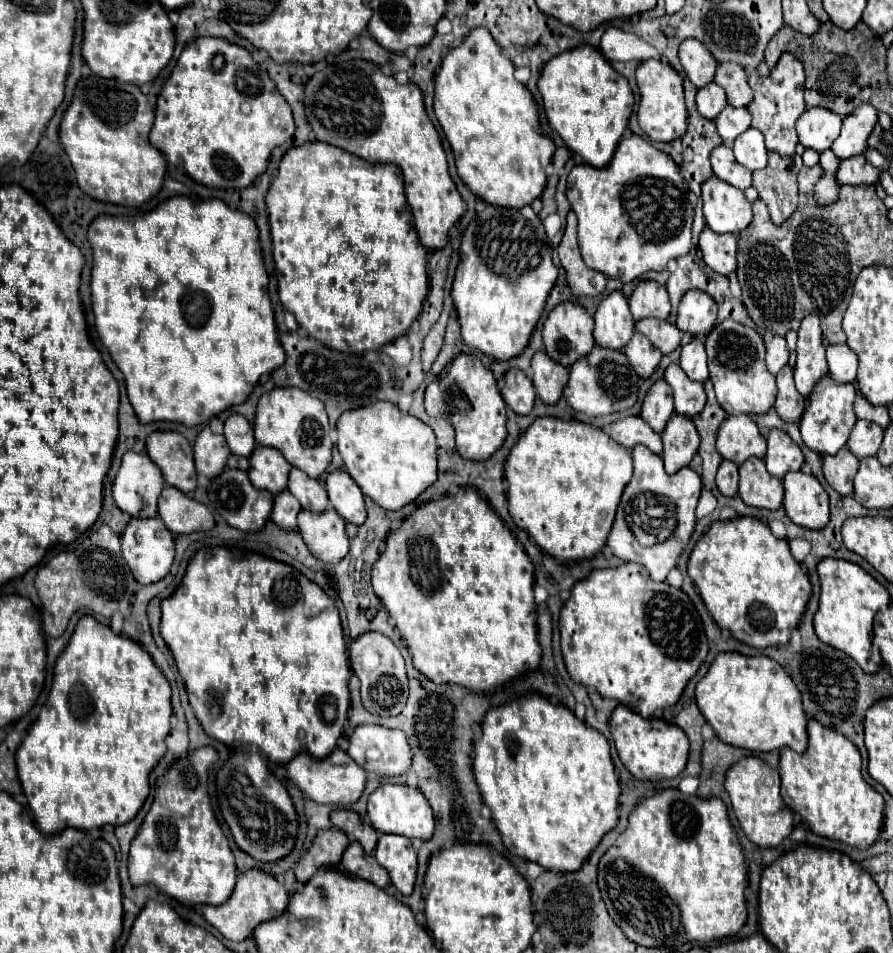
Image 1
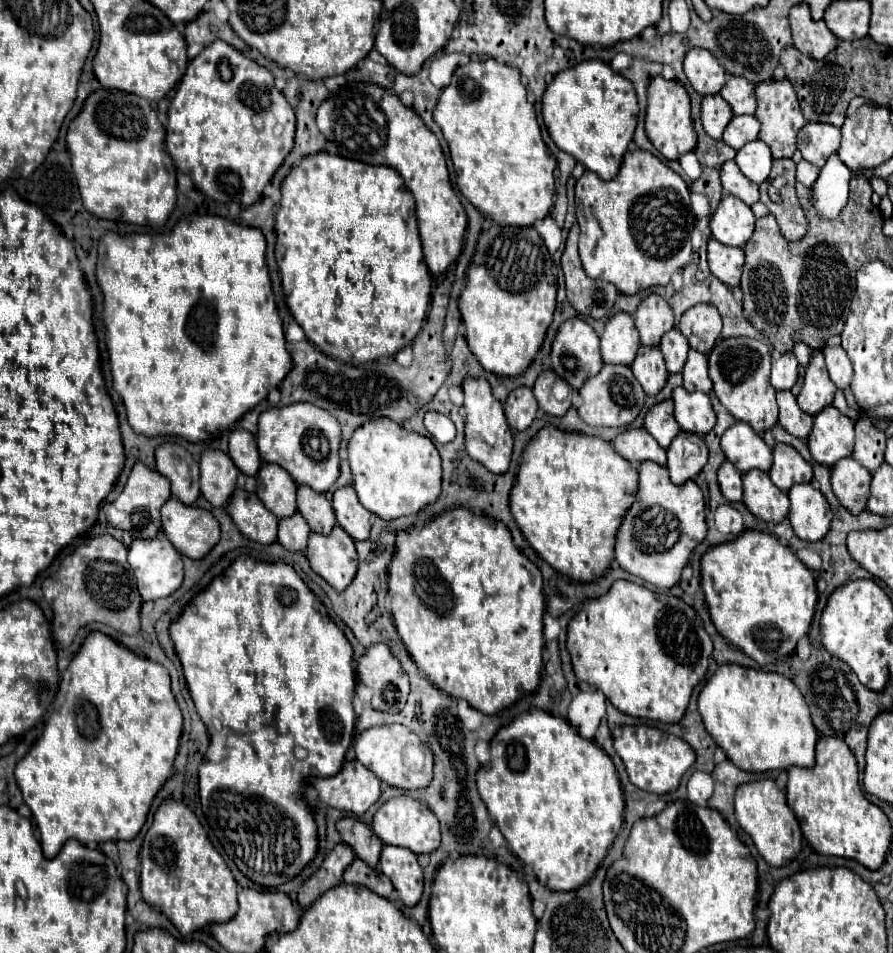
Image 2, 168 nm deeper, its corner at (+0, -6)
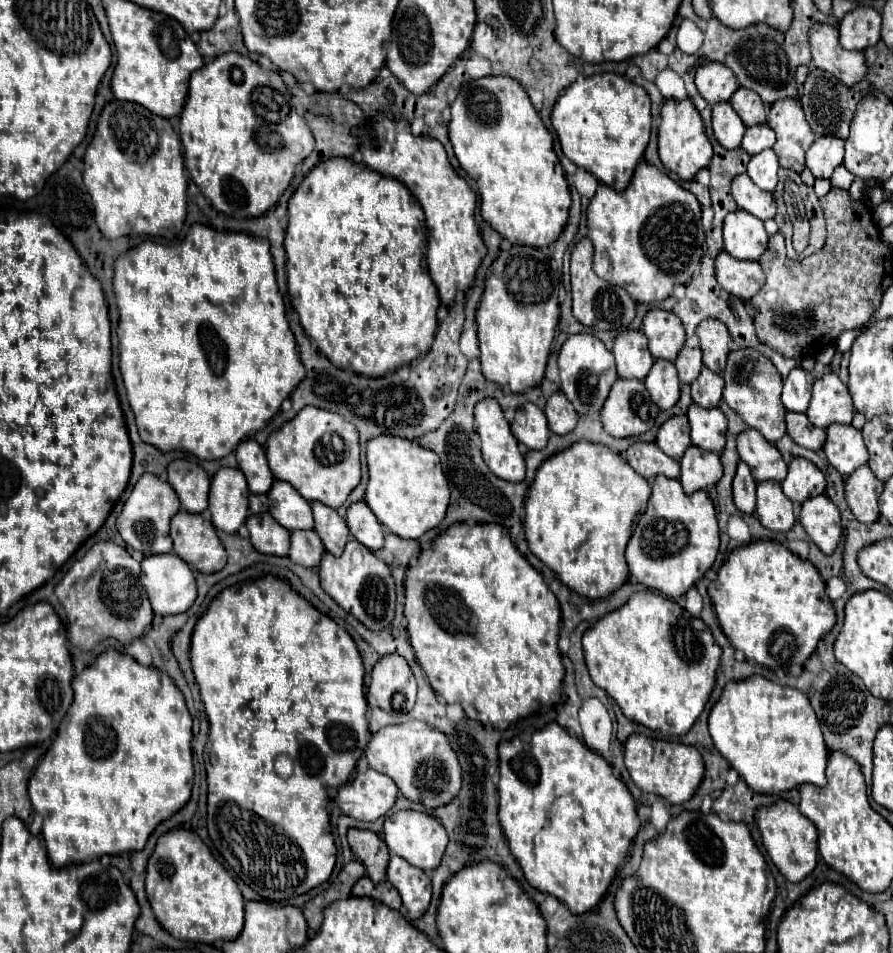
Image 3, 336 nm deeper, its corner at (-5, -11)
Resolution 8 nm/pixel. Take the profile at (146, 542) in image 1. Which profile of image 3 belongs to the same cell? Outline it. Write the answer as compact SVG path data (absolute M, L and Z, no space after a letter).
M172 552L144 556L144 560L142 560L142 584L148 592L154 614L160 614L160 616L186 612L192 606L192 602L196 600L194 572L190 570L190 566L184 560L180 560Z

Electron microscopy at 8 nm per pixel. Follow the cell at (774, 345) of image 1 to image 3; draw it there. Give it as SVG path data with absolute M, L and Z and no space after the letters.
M802 366L792 368L792 372L784 380L782 390L784 406L794 412L806 412L810 398L812 398L812 384L806 378L806 370Z

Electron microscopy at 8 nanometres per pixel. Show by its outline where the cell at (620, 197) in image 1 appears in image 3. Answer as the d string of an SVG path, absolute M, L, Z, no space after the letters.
M640 162L634 170L634 176L624 192L598 184L596 194L592 196L586 210L588 236L594 244L594 272L614 284L622 286L636 302L652 304L666 300L672 294L674 284L690 282L700 256L704 254L704 228L700 224L700 204L692 192L674 182L668 174L660 172L654 164Z

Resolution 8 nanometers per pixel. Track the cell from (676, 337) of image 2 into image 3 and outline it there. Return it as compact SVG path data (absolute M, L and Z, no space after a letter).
M682 346L682 350L678 352L674 366L678 370L678 378L680 382L692 384L692 380L698 376L700 368L702 368L702 352L700 348L690 348L690 346Z

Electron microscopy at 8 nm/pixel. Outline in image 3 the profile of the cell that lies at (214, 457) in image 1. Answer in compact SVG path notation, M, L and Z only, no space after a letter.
M220 468L210 482L212 522L222 532L236 532L248 516L248 484L238 468Z

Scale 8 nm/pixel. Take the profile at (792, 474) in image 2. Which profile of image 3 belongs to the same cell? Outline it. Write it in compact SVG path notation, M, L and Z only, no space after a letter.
M792 458L792 462L788 464L788 476L782 482L782 490L792 502L800 504L808 496L824 494L824 488L826 480L816 464L806 458Z

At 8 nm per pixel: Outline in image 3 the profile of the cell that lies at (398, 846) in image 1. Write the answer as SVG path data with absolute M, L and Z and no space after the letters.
M392 856L386 880L398 888L410 920L416 920L426 912L432 896L432 886L430 878L420 868L408 864L404 858Z

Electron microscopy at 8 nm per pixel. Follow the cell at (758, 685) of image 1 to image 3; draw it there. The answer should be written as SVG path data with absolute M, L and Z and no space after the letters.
M756 674L738 682L728 682L718 702L712 706L708 726L718 752L730 762L734 770L740 772L746 784L750 784L750 788L754 788L756 792L778 794L782 790L796 788L804 782L810 782L816 786L826 784L824 768L828 760L828 748L824 744L822 730L818 728L818 718L810 708L810 700L796 688L774 684Z

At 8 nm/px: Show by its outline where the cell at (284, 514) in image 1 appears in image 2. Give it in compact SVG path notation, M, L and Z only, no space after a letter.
M295 513L295 515L279 521L279 543L287 551L301 551L301 553L305 553L309 535L311 535L311 529L305 523L305 519L301 517L301 513Z

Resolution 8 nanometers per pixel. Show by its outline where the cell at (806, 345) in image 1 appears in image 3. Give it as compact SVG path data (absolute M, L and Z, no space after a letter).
M826 372L812 386L812 400L808 406L808 420L818 428L830 424L850 424L854 406L848 388L840 382L836 372Z

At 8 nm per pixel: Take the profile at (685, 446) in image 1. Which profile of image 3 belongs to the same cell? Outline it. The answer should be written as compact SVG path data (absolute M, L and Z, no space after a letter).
M690 446L680 460L680 484L686 494L714 486L722 476L720 456L698 446Z

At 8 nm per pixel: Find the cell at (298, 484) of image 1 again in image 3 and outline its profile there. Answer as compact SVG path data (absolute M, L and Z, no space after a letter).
M312 502L312 514L314 514L314 530L322 538L324 548L332 554L340 554L350 540L348 526L344 518L338 516L338 512L322 502Z

